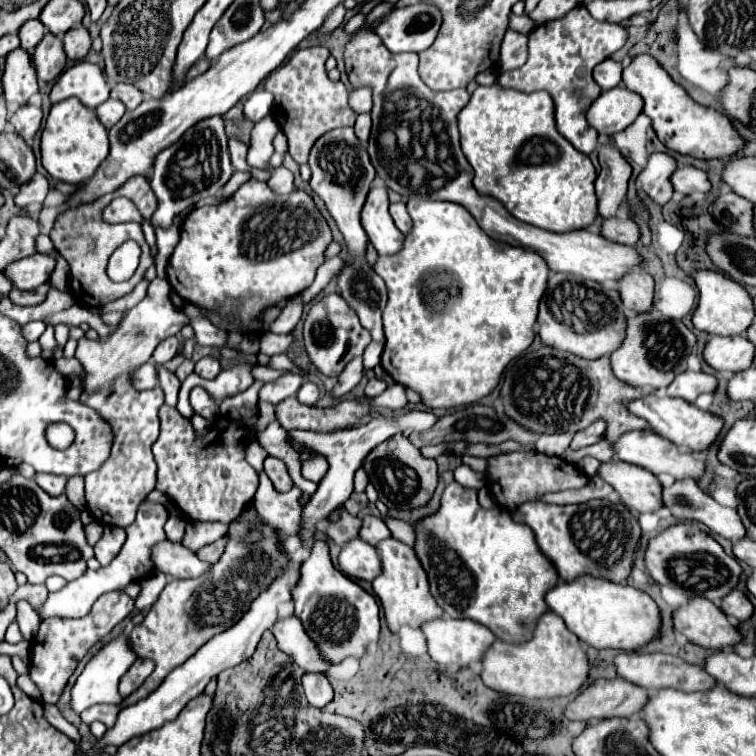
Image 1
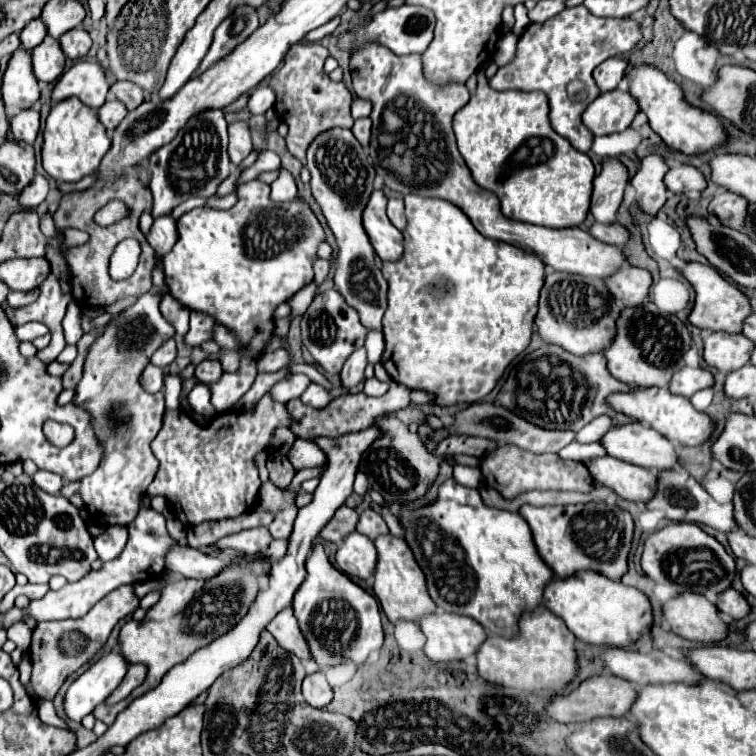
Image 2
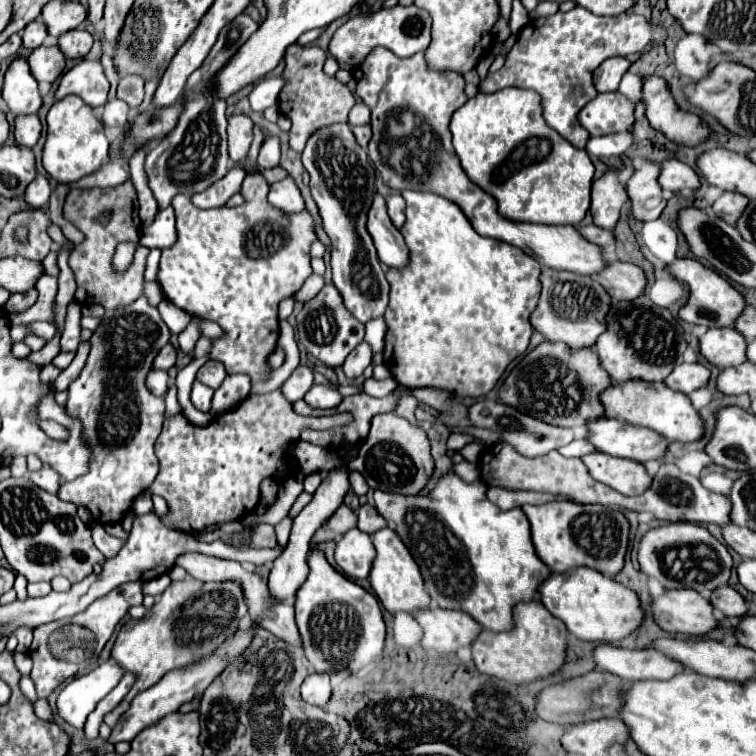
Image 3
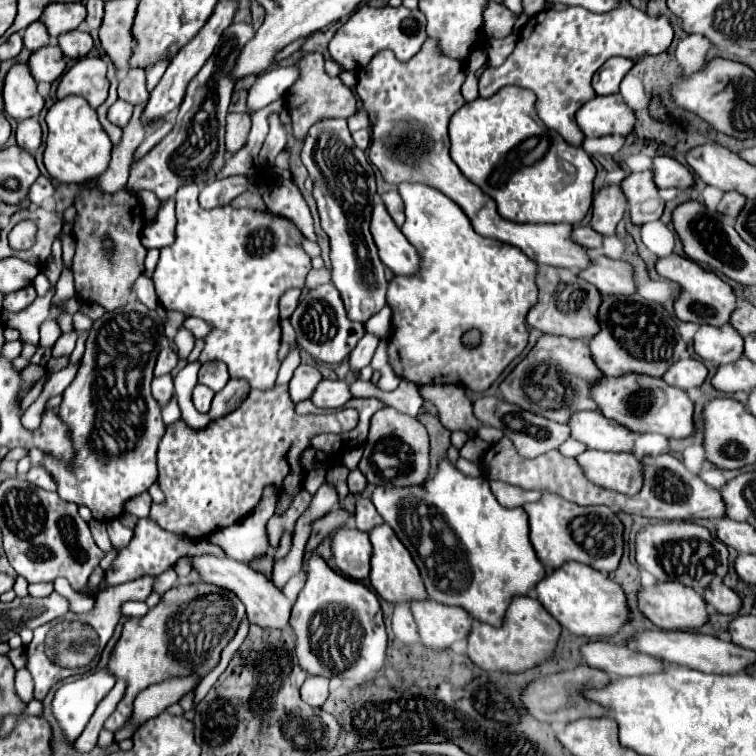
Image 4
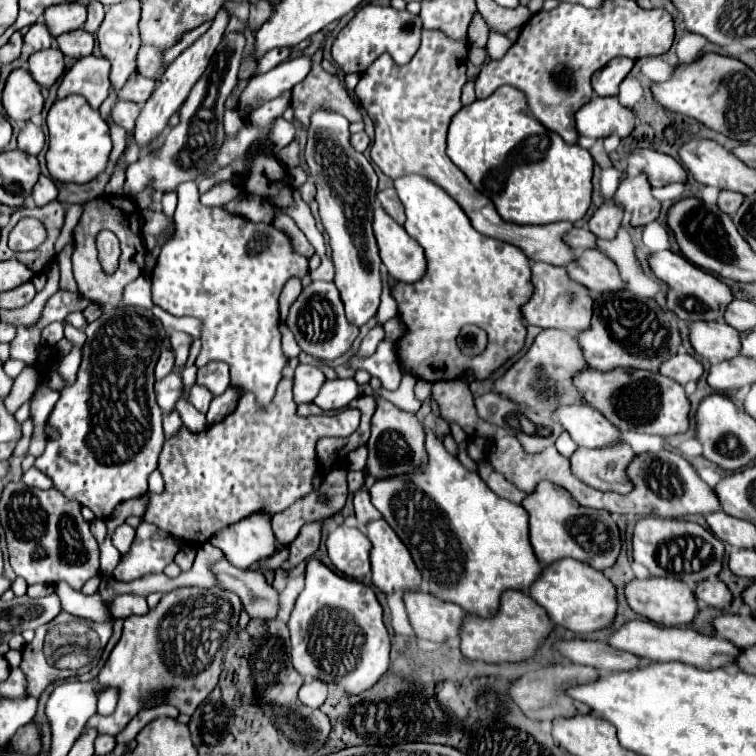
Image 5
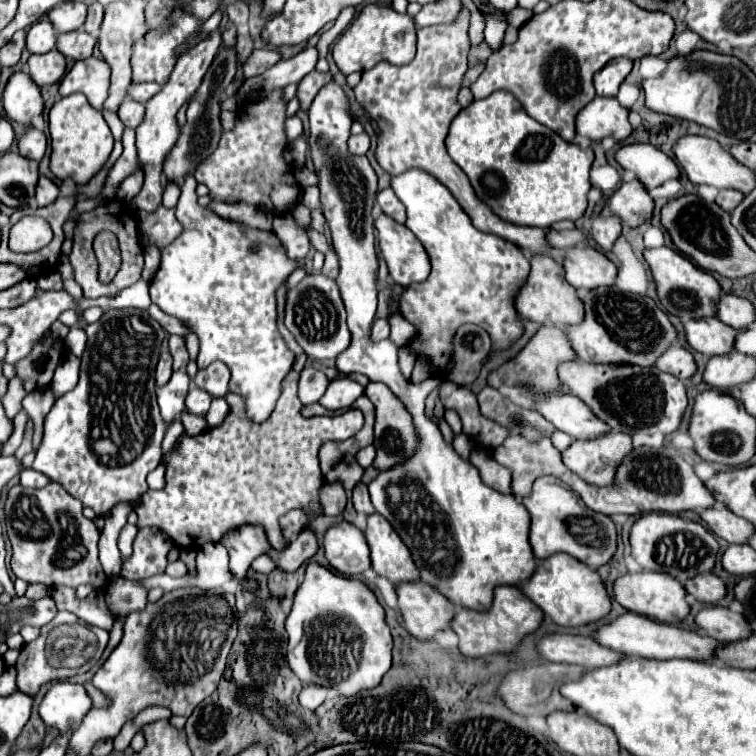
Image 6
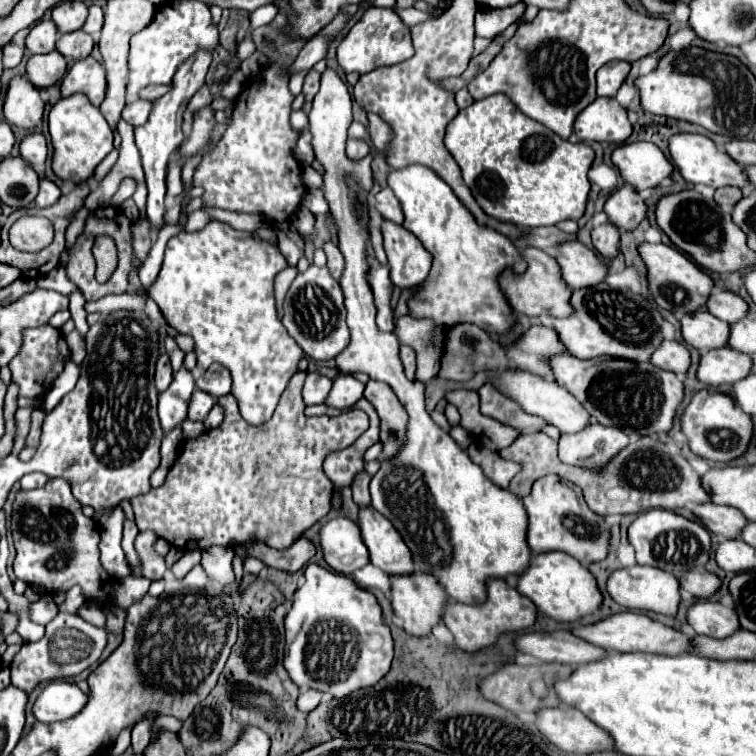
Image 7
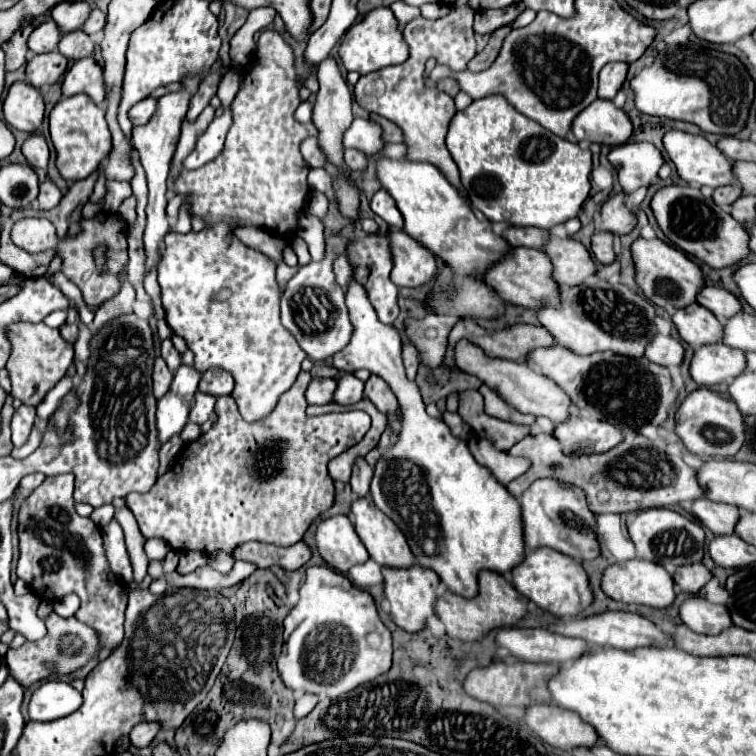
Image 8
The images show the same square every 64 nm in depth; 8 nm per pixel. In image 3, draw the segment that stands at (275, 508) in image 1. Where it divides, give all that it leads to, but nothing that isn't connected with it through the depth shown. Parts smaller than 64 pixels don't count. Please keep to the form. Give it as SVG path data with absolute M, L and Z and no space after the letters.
M284 518L282 522L276 524L276 536L278 536L278 544L280 544L282 548L286 548L286 544L288 544L290 526L292 526L292 520L290 520L290 518Z

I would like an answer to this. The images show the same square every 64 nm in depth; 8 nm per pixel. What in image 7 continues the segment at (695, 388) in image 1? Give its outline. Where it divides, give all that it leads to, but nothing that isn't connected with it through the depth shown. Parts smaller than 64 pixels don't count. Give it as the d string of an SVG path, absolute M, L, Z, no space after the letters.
M662 340L662 344L656 348L656 352L652 352L650 362L656 368L686 374L688 366L690 366L690 352L676 340Z

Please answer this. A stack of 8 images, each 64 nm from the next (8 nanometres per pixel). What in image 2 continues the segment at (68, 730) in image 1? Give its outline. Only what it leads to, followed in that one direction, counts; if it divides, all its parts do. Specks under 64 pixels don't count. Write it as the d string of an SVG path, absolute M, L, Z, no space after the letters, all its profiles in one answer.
M38 700L38 714L40 714L40 720L44 724L52 724L52 726L58 726L58 728L68 728L54 712L54 706L50 700Z

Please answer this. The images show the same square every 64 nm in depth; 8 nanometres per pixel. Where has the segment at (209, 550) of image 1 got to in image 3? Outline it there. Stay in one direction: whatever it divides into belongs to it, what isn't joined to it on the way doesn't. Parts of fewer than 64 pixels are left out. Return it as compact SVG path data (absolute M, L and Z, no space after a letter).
M260 524L252 536L250 536L250 546L252 548L276 548L276 532L272 524Z

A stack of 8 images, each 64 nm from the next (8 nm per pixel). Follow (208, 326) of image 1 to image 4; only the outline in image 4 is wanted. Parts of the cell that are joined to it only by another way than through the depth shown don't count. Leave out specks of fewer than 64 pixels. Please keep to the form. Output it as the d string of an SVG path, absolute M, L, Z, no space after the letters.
M180 328L178 334L174 336L174 344L176 344L176 348L178 348L178 358L180 358L180 360L186 360L188 354L192 352L192 348L194 348L194 336L192 336L188 330Z

